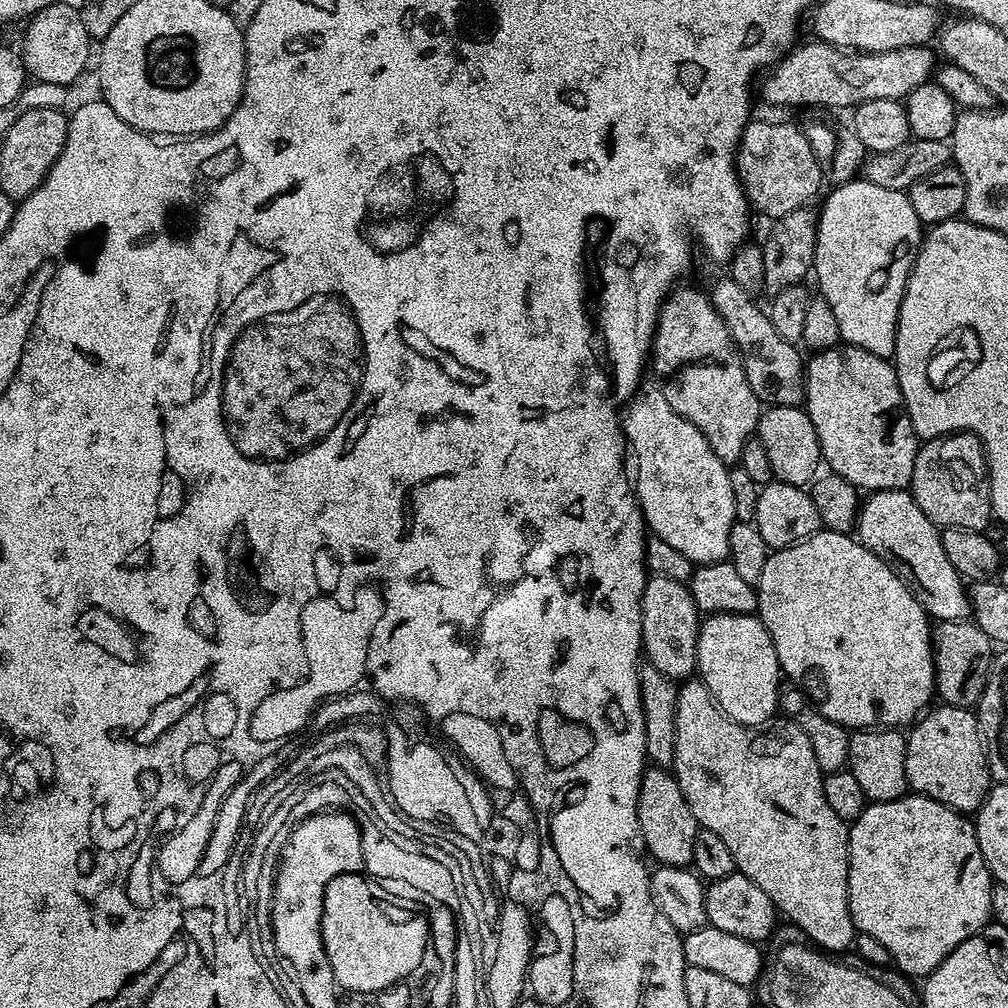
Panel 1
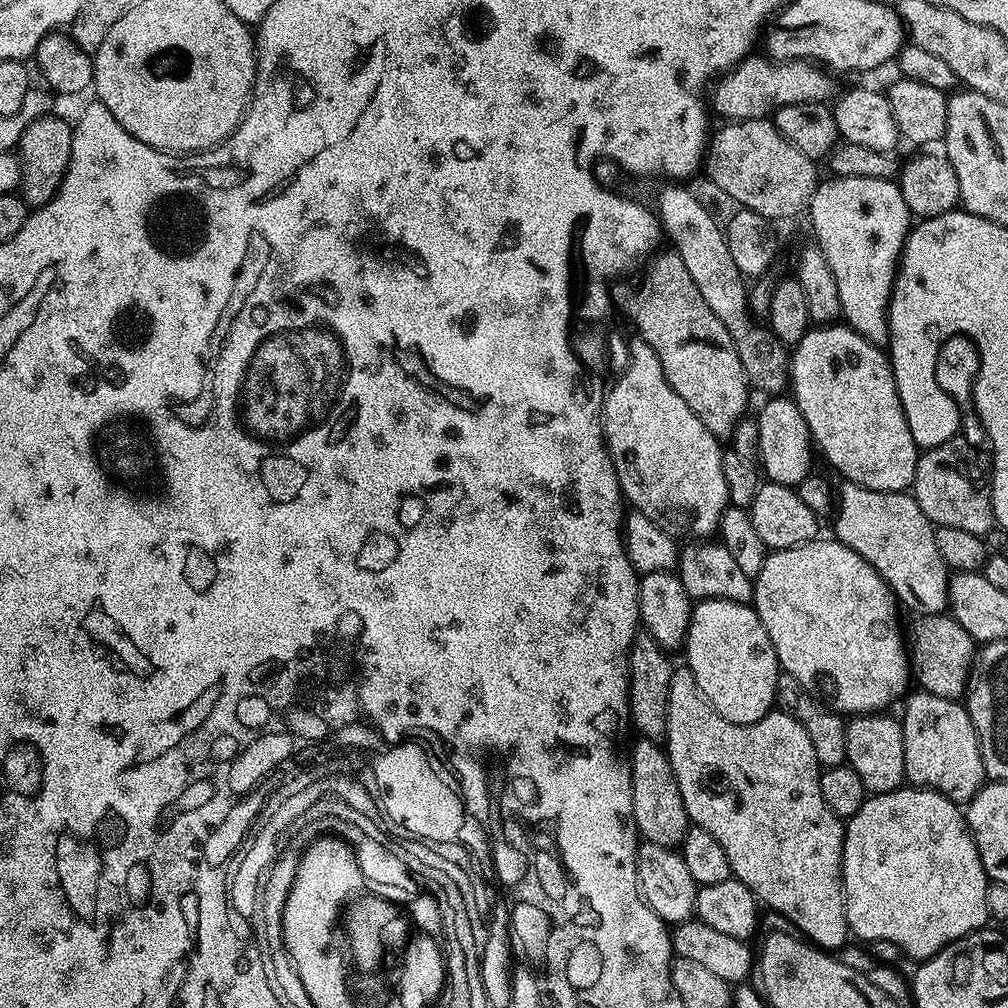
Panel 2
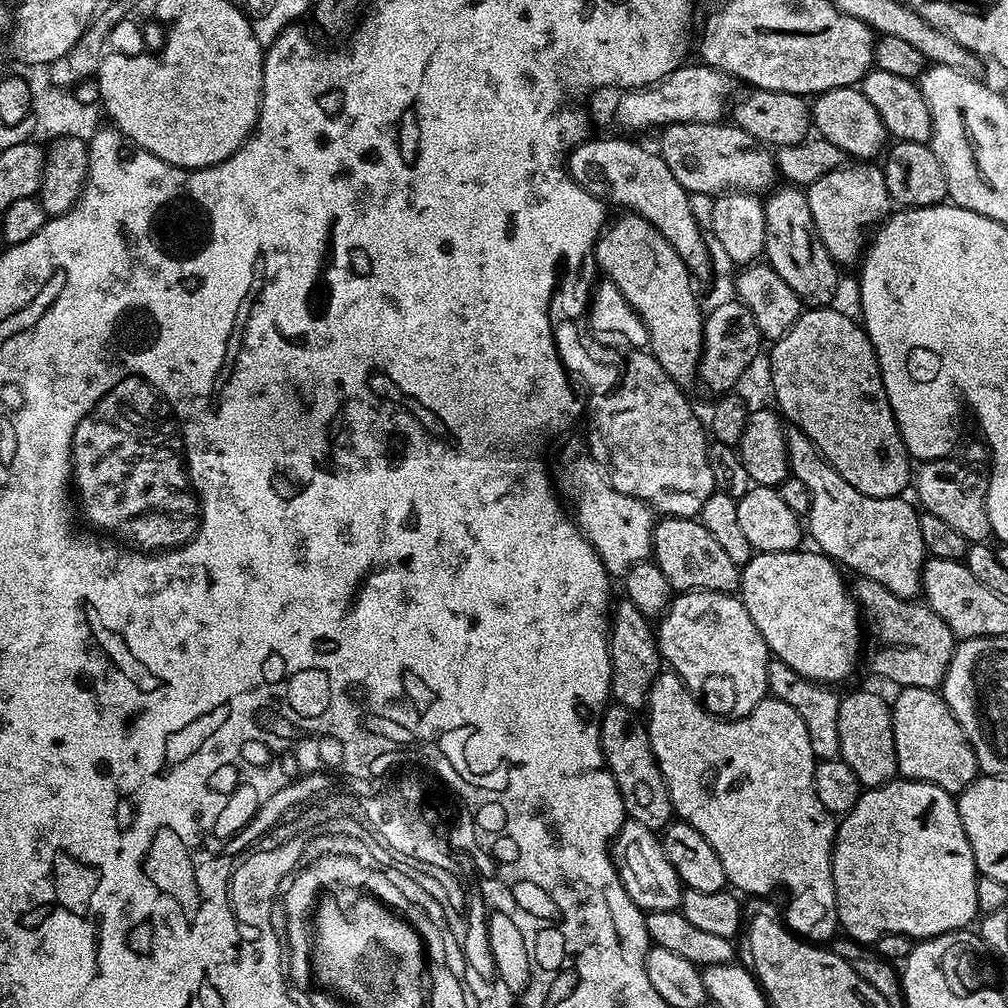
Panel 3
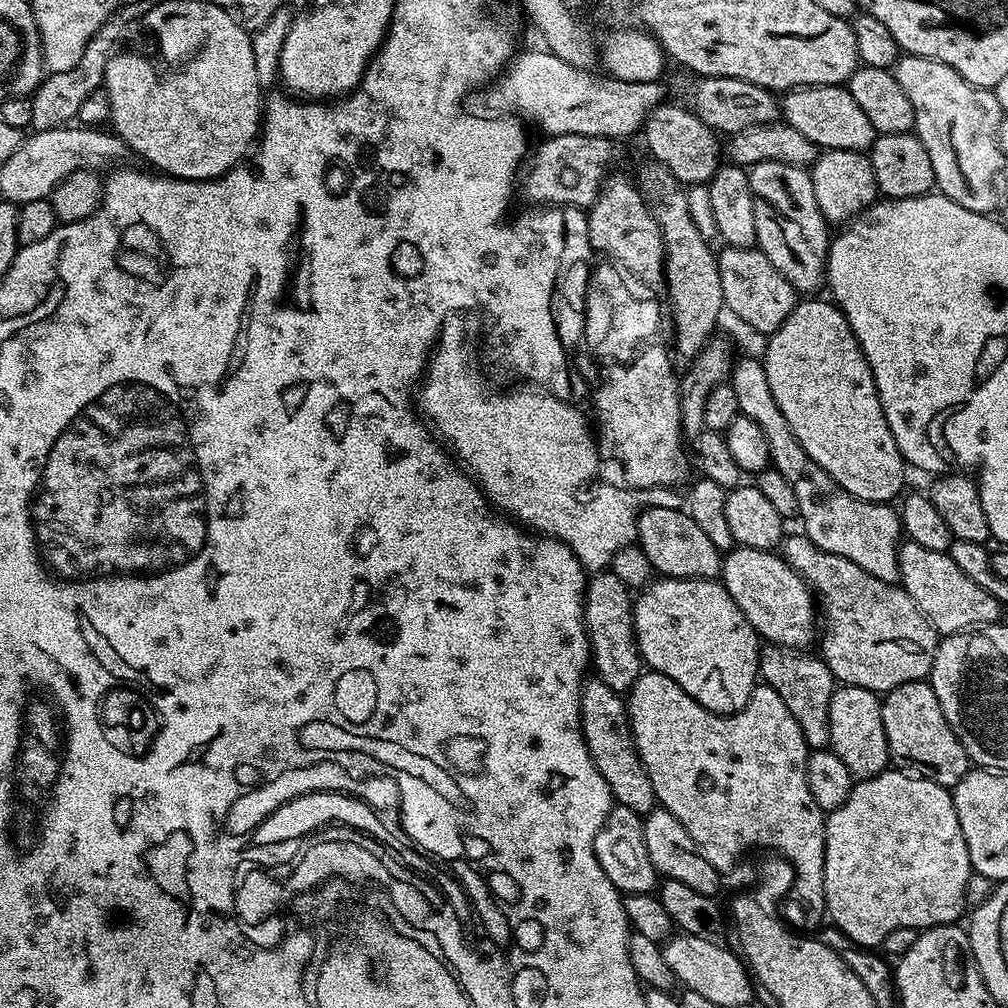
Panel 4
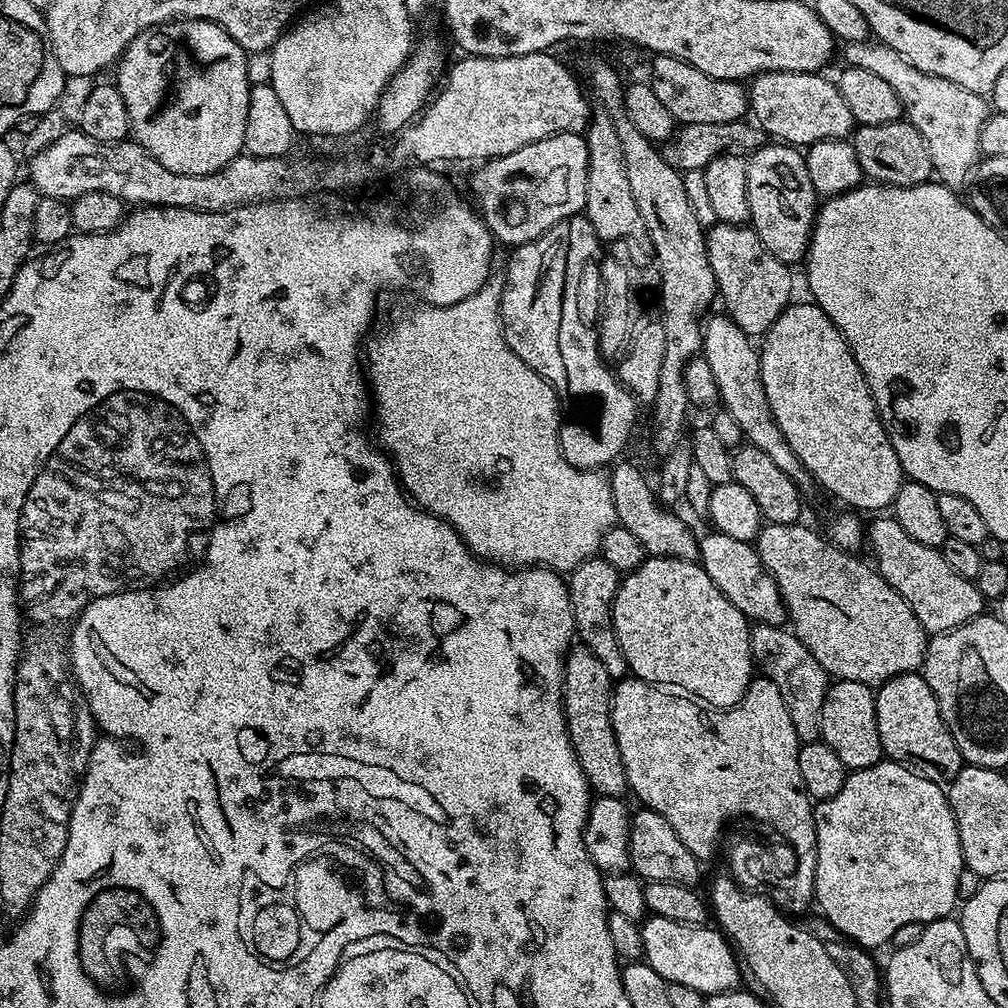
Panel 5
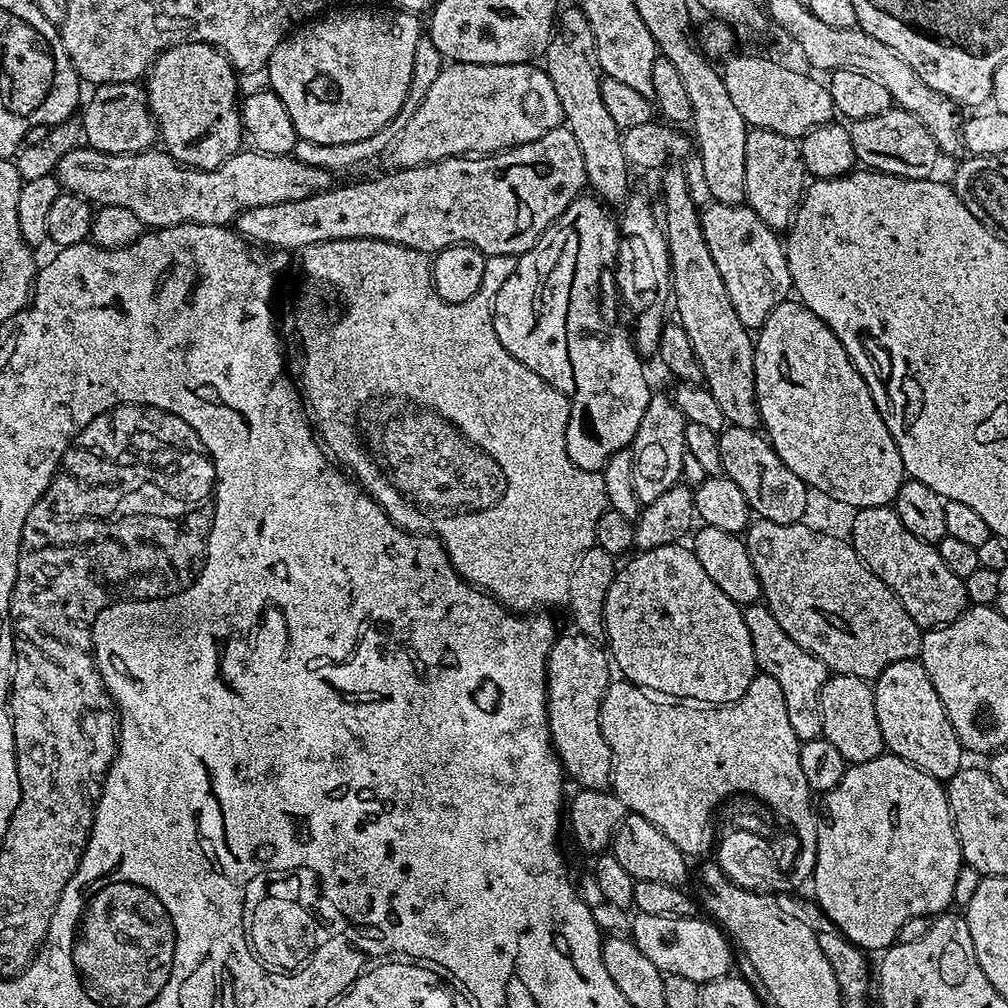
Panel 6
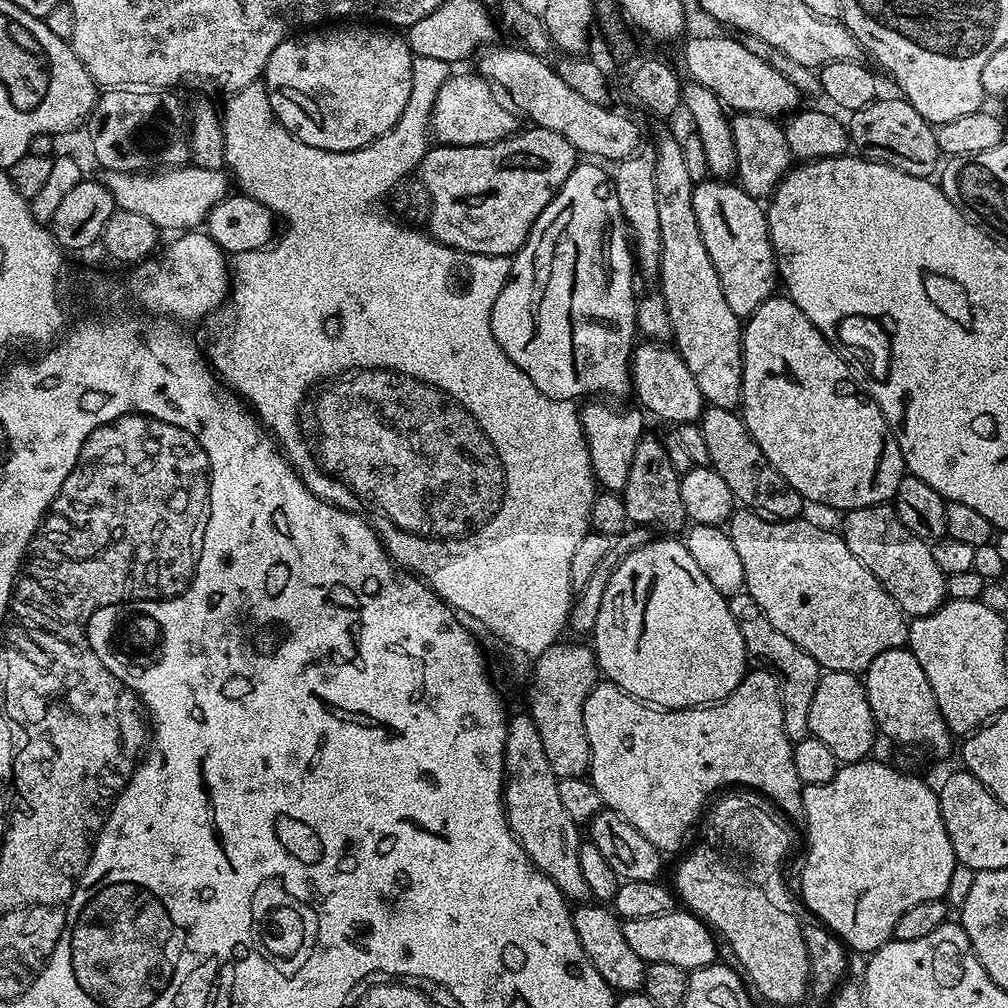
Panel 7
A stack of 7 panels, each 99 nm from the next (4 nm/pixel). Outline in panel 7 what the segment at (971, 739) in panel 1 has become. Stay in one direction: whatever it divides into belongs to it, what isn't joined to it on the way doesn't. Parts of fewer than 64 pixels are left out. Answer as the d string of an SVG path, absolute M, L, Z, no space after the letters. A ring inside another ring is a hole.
M907 646L878 654L878 658L874 658L874 662L870 662L870 666L864 669L862 679L866 698L870 702L870 710L874 714L874 722L883 739L885 736L896 744L914 744L929 748L936 756L944 756L951 750L954 736L949 732L948 724L938 710L934 690L930 690L930 678L926 678L926 670L922 670L918 658L914 658L914 654Z

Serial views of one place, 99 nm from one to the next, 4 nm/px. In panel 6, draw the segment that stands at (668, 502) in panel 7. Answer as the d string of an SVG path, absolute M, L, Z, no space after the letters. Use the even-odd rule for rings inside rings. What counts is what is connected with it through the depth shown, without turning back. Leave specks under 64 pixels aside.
M653 394L646 406L646 414L642 414L642 423L638 426L638 434L634 434L630 451L632 454L632 481L634 494L641 505L647 505L675 484L681 483L682 458L685 454L684 425L686 421L673 397Z

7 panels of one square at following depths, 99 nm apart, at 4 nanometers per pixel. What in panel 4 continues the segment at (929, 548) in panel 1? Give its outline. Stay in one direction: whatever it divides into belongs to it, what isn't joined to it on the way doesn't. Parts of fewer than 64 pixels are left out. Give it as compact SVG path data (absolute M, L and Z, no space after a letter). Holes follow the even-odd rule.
M737 359L732 366L730 383L738 398L740 415L750 418L758 424L762 434L766 434L766 446L770 446L771 467L776 469L798 497L798 520L804 523L803 535L814 542L823 552L838 554L838 558L850 558L854 566L862 566L866 574L874 574L887 584L896 584L900 579L898 554L902 543L899 511L891 503L871 504L869 500L854 498L794 438L794 430L790 430L790 422L778 410L778 402L774 402L774 394L770 394L770 382L766 382L766 370L759 359Z

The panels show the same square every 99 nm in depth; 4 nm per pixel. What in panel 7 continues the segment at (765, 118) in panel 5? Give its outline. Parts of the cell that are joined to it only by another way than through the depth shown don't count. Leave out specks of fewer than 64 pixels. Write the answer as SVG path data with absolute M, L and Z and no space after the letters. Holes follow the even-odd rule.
M689 35L683 41L684 68L692 75L689 76L691 81L706 86L706 90L710 90L724 103L725 109L736 114L753 112L773 118L784 118L795 113L801 107L802 94L796 89L794 82L782 78L782 74L778 74L774 66L766 66L762 58L750 54L743 39L735 40L732 37L735 35L724 35L728 36Z

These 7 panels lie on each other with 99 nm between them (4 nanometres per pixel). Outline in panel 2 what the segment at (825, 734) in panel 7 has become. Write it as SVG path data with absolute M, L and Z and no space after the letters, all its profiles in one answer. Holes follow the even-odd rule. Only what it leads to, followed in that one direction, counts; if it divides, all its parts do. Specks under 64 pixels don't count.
M883 711L856 714L845 723L846 763L862 778L865 793L892 792L905 783L904 726L899 719L884 716Z

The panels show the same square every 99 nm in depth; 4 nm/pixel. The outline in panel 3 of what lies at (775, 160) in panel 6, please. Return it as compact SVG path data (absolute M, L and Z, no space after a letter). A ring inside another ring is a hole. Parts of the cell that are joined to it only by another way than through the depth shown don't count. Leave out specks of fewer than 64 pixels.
M783 187L769 191L763 201L766 218L766 263L776 271L778 278L782 278L782 282L786 282L786 286L790 286L790 290L798 294L801 305L808 308L827 308L835 301L832 299L835 298L836 287L840 284L841 269L826 250L826 246L822 246L820 235L814 226L814 218L810 214L807 195L799 187Z

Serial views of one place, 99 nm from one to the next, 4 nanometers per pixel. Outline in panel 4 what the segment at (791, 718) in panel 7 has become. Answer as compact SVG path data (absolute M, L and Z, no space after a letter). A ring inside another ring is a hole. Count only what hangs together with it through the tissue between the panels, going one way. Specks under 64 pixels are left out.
M765 643L760 649L759 679L768 684L782 698L790 714L794 714L794 722L802 730L802 738L806 738L809 749L827 748L830 742L830 698L836 691L838 682L819 655L808 650L783 648L781 644Z

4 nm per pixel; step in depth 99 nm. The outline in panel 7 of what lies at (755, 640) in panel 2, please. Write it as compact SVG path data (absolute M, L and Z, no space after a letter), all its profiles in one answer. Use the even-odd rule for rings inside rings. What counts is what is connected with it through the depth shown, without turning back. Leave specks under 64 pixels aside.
M652 538L648 544L622 558L602 598L594 629L596 666L603 679L616 684L635 700L657 708L698 708L725 700L744 680L750 668L742 630L730 614L729 597L718 594L698 562L686 550L683 539Z

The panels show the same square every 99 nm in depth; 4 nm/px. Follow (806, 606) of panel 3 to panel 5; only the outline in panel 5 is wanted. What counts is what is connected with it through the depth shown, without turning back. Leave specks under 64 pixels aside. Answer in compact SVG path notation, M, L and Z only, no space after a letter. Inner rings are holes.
M712 530L709 536L701 535L699 563L710 574L710 582L742 610L749 621L757 624L783 625L786 620L784 600L780 597L778 586L774 578L766 570L766 566L760 560L755 547L746 542L738 542L738 538L730 538L726 534Z

